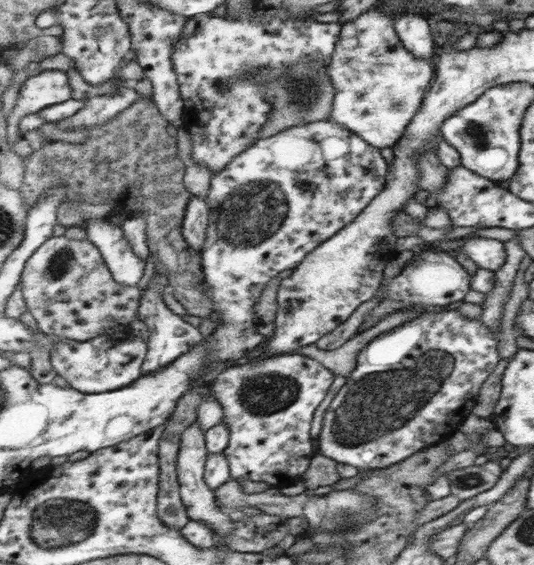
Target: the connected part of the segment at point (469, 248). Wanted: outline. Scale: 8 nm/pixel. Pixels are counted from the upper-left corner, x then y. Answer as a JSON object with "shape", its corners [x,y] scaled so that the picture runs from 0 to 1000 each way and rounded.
{"shape":[[[906,412],[871,425],[861,442],[860,448],[867,446],[876,451],[895,473],[914,476],[925,483],[940,474],[951,457],[946,432],[936,425],[914,421]]]}

